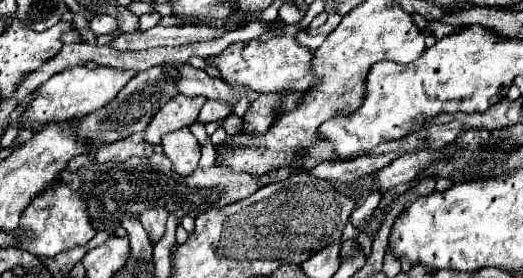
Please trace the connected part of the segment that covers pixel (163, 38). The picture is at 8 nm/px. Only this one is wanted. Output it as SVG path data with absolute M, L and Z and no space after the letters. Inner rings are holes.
M157 25L149 31L141 31L135 35L119 35L115 37L109 47L115 51L143 51L151 47L179 47L179 45L191 45L199 41L211 41L221 35L225 35L225 29L213 29L213 27L193 27L193 25L183 25L183 27L163 27Z

